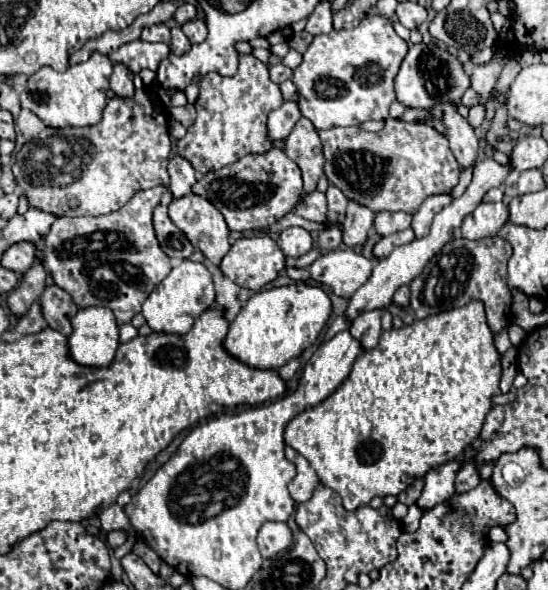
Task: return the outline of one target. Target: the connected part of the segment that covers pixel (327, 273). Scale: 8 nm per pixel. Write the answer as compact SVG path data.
M335 249L319 257L311 267L311 277L327 285L339 297L351 297L373 271L373 261L353 249Z

